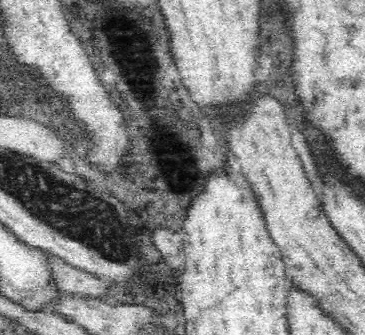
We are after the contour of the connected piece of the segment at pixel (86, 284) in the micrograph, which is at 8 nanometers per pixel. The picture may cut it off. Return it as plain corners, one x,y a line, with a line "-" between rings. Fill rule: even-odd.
43,249
43,257
47,260
48,271
55,282
57,290
79,293
83,296
106,298
109,283
86,269
67,263
62,257

